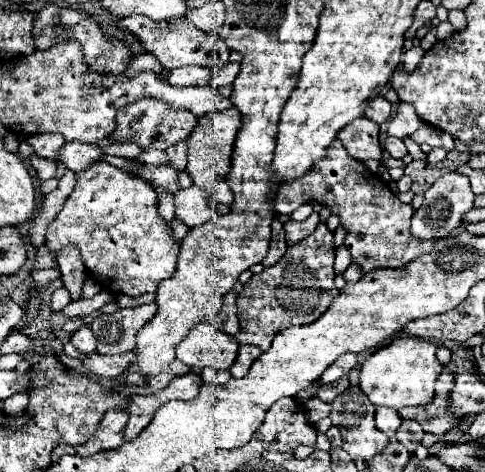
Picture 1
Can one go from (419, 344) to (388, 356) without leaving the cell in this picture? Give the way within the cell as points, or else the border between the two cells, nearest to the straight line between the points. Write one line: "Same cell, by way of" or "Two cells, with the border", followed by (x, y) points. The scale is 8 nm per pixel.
Same cell, by way of (406, 356)

